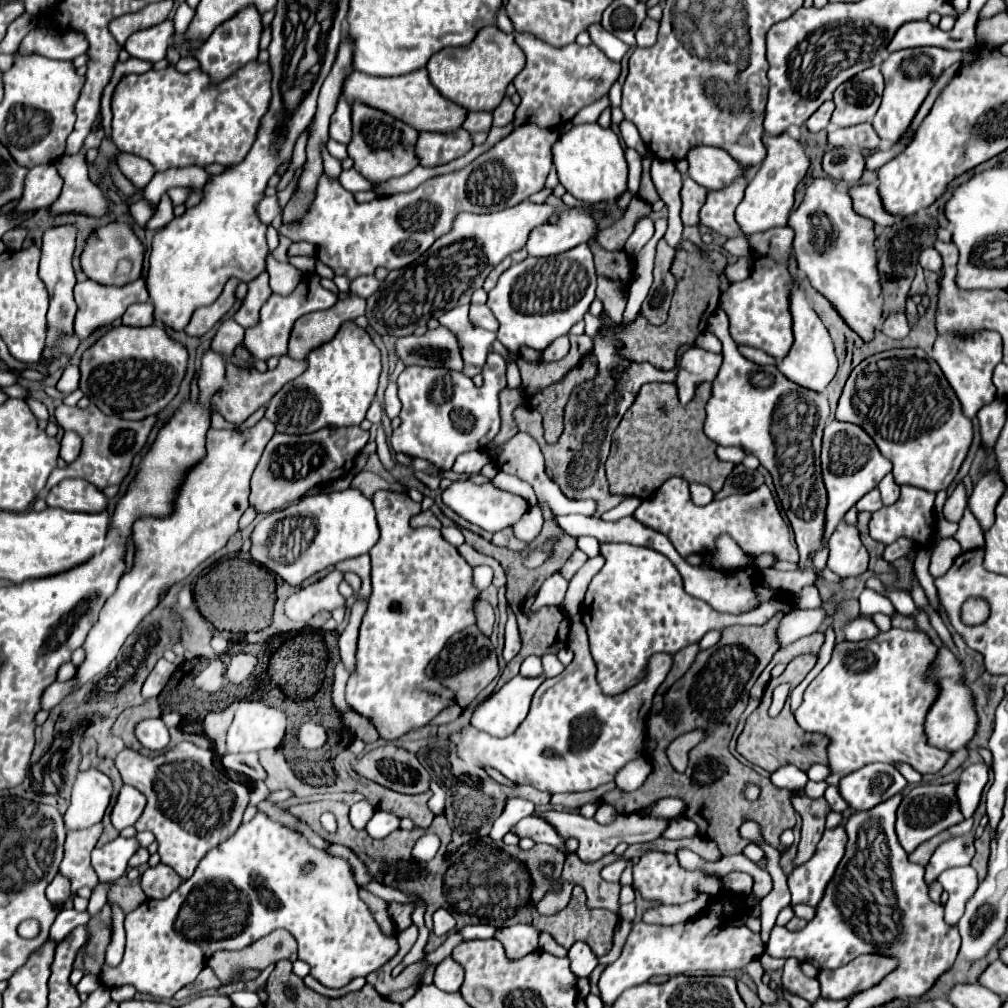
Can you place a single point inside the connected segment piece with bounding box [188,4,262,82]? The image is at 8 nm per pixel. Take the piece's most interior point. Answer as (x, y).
(235, 43)

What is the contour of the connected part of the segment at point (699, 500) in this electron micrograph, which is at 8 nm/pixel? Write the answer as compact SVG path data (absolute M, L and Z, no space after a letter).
M690 484L690 498L694 500L696 506L710 504L712 496L714 496L714 492L708 486L704 486L704 484Z

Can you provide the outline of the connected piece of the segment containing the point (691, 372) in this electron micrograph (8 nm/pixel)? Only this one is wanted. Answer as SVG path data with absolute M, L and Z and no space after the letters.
M690 348L680 362L680 370L678 370L678 396L680 402L686 404L690 402L690 398L694 396L694 388L700 382L712 382L718 374L718 366L722 364L722 356L714 354L714 352L706 352L702 348Z

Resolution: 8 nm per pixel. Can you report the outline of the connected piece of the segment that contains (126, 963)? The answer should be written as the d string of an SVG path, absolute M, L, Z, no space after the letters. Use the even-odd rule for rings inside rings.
M258 812L248 824L240 824L226 842L210 850L198 864L196 872L182 882L176 892L164 900L142 902L136 910L126 914L124 958L118 966L102 964L98 978L108 990L130 984L142 994L172 998L180 988L196 980L214 952L240 950L270 934L274 928L284 928L298 940L298 958L308 962L312 968L310 974L328 988L340 988L352 978L382 968L398 952L396 938L388 938L380 932L368 906L358 898L358 886L352 878L350 866L342 858L310 846L302 834ZM306 864L312 864L312 870L306 872Z

